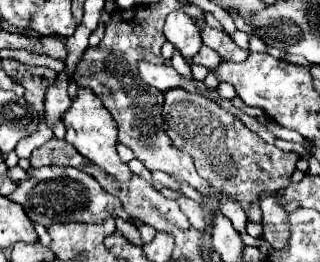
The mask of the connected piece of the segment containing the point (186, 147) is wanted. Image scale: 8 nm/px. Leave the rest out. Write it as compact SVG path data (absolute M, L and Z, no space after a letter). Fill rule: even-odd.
M186 89L164 91L162 129L178 149L186 151L194 159L198 175L204 177L218 193L240 203L252 223L260 223L262 219L258 205L260 193L286 187L296 169L296 153L286 153L276 145L268 145L240 119L218 107L214 101L188 93Z

